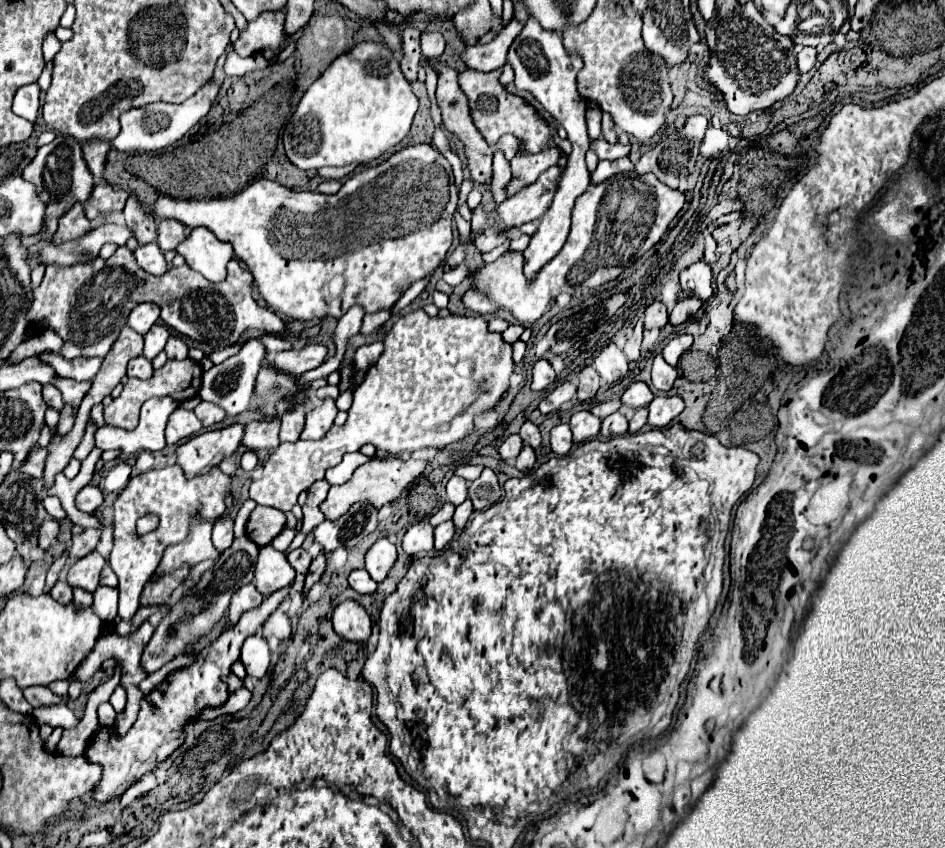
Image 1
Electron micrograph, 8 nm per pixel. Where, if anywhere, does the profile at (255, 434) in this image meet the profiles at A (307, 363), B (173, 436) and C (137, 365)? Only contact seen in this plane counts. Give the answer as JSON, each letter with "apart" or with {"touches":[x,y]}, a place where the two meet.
{"A":"apart","B":"apart","C":"apart"}

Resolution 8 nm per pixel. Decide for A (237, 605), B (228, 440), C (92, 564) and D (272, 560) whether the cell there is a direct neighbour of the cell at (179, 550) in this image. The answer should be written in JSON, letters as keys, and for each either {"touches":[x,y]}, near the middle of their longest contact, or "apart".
{"A":"apart","B":"apart","C":"apart","D":"apart"}

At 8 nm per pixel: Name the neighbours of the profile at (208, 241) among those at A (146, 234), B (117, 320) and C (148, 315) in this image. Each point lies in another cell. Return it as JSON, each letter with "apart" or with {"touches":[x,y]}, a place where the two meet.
{"A":"apart","B":{"touches":[205,277]},"C":"apart"}

